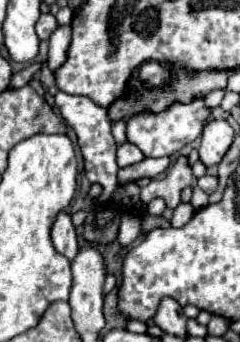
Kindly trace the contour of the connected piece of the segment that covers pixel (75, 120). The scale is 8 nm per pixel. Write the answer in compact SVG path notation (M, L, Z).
M59 91L55 95L55 103L61 111L61 115L67 119L67 123L75 129L77 133L77 141L79 141L79 149L83 153L85 159L85 175L89 181L101 183L103 185L103 195L101 201L111 199L113 191L117 189L117 163L115 163L115 149L117 143L111 135L111 119L105 107L99 107L95 101L83 97L83 95L67 95L63 91Z

